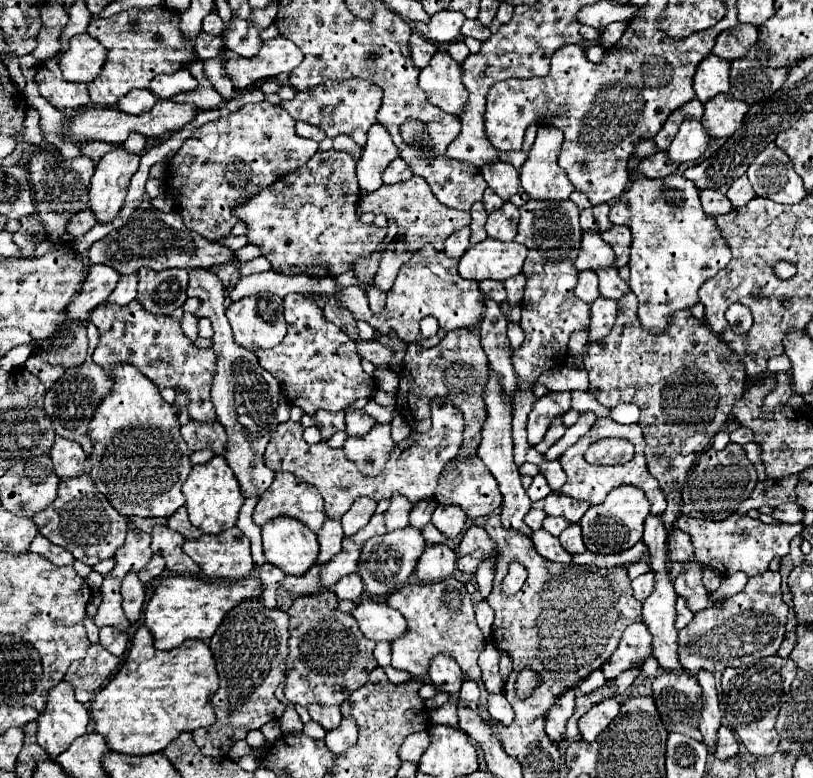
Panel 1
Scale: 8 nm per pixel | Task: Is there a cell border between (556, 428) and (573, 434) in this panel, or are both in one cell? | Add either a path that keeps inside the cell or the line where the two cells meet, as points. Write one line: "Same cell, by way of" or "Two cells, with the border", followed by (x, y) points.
Two cells, with the border (543, 454), (546, 453), (551, 447), (553, 447), (553, 445), (556, 444), (556, 442), (559, 442), (562, 439), (562, 436), (564, 436), (567, 429)

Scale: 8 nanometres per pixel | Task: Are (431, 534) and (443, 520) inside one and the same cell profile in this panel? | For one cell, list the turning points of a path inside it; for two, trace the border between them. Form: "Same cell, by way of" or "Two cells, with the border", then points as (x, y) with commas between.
Two cells, with the border (431, 523), (440, 532), (443, 532), (443, 535), (446, 535), (446, 538), (449, 541)

